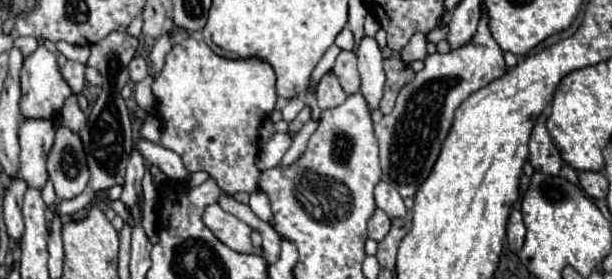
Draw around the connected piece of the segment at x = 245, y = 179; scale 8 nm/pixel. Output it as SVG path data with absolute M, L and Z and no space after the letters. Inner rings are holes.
M188 36L188 38L182 40L180 44L174 44L174 46L172 46L172 50L170 50L168 56L166 56L164 68L160 70L160 74L158 74L158 76L154 78L154 82L152 82L152 92L154 92L154 96L158 98L158 116L160 116L160 120L162 120L162 142L160 142L160 144L162 144L164 148L176 152L176 154L182 158L182 162L184 162L184 166L186 166L188 172L208 172L210 178L212 178L224 192L228 192L228 194L236 194L236 192L252 194L252 192L256 192L256 190L258 190L258 188L256 188L256 186L258 186L258 174L260 174L260 170L254 166L254 158L256 158L256 154L258 154L258 126L260 126L260 122L274 110L276 98L278 98L278 96L276 96L274 82L276 82L274 70L272 70L266 62L262 62L262 60L258 60L258 58L250 58L250 60L226 60L226 58L222 58L222 56L216 56L216 54L210 50L210 46L206 46L204 40L196 40L196 38Z

